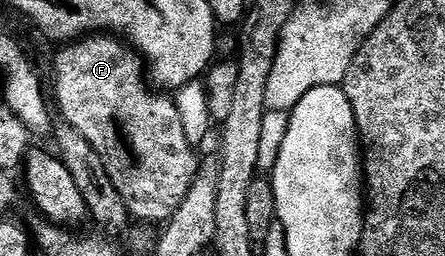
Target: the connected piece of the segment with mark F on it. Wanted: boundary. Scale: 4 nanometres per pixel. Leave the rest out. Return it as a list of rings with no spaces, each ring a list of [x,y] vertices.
[[[93,33],[73,39],[61,47],[64,48],[52,63],[52,75],[56,78],[54,103],[60,106],[63,120],[78,129],[90,145],[94,145],[94,153],[102,157],[102,165],[106,165],[110,181],[114,181],[118,193],[122,193],[122,201],[126,201],[129,216],[133,220],[146,219],[150,223],[167,224],[178,205],[182,205],[186,193],[190,193],[202,162],[201,156],[196,156],[194,144],[186,141],[186,128],[182,126],[175,98],[150,86],[145,60],[119,34]]]

